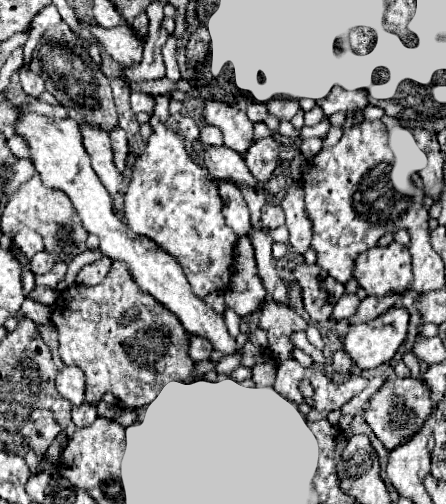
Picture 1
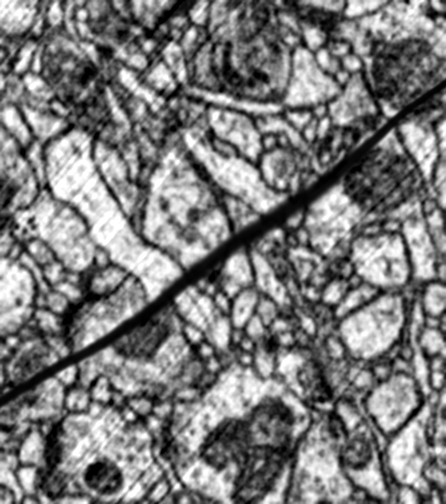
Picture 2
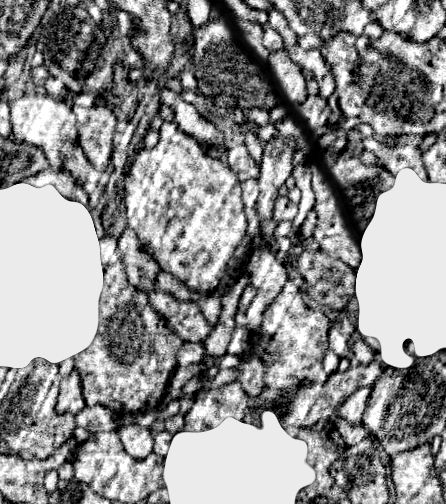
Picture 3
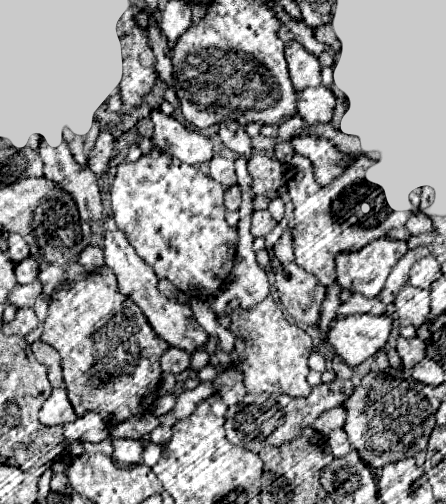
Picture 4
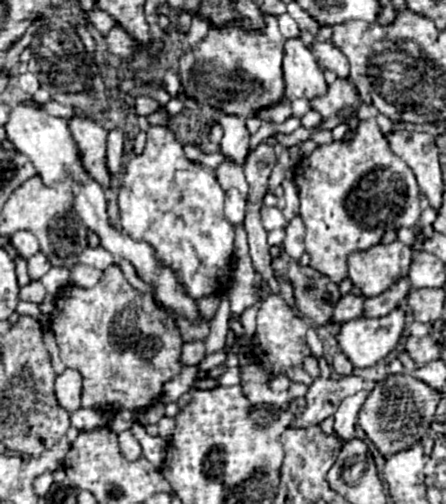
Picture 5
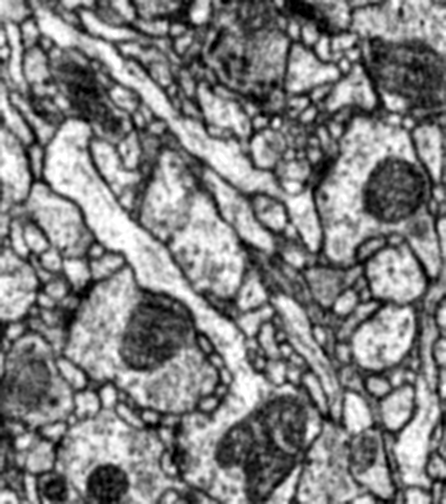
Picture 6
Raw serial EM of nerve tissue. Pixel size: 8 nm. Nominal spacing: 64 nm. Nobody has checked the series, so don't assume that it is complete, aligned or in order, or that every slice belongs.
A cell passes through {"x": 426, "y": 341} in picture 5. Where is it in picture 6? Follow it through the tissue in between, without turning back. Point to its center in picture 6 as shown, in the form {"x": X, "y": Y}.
{"x": 445, "y": 352}

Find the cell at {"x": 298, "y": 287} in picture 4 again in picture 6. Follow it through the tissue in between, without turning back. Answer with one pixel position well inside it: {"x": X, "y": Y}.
{"x": 327, "y": 284}

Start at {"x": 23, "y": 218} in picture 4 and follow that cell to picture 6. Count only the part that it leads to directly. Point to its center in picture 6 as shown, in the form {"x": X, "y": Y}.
{"x": 61, "y": 219}

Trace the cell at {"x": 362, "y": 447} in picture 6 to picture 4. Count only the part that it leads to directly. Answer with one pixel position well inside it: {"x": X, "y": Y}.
{"x": 348, "y": 481}

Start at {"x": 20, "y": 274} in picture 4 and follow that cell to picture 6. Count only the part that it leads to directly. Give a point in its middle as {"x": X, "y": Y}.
{"x": 51, "y": 261}

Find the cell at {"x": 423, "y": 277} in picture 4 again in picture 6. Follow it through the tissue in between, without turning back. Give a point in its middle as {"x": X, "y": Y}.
{"x": 377, "y": 188}

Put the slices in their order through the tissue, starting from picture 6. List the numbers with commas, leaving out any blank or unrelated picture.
6, 2, 1, 5, 3, 4

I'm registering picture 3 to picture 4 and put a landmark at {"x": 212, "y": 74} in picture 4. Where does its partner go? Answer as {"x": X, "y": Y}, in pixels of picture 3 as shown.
{"x": 229, "y": 62}

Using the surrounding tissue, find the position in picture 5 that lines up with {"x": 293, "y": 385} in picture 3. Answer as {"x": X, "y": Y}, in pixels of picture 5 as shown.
{"x": 281, "y": 393}

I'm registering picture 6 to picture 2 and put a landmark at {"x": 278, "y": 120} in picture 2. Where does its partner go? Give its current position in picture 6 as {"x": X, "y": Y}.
{"x": 269, "y": 108}

